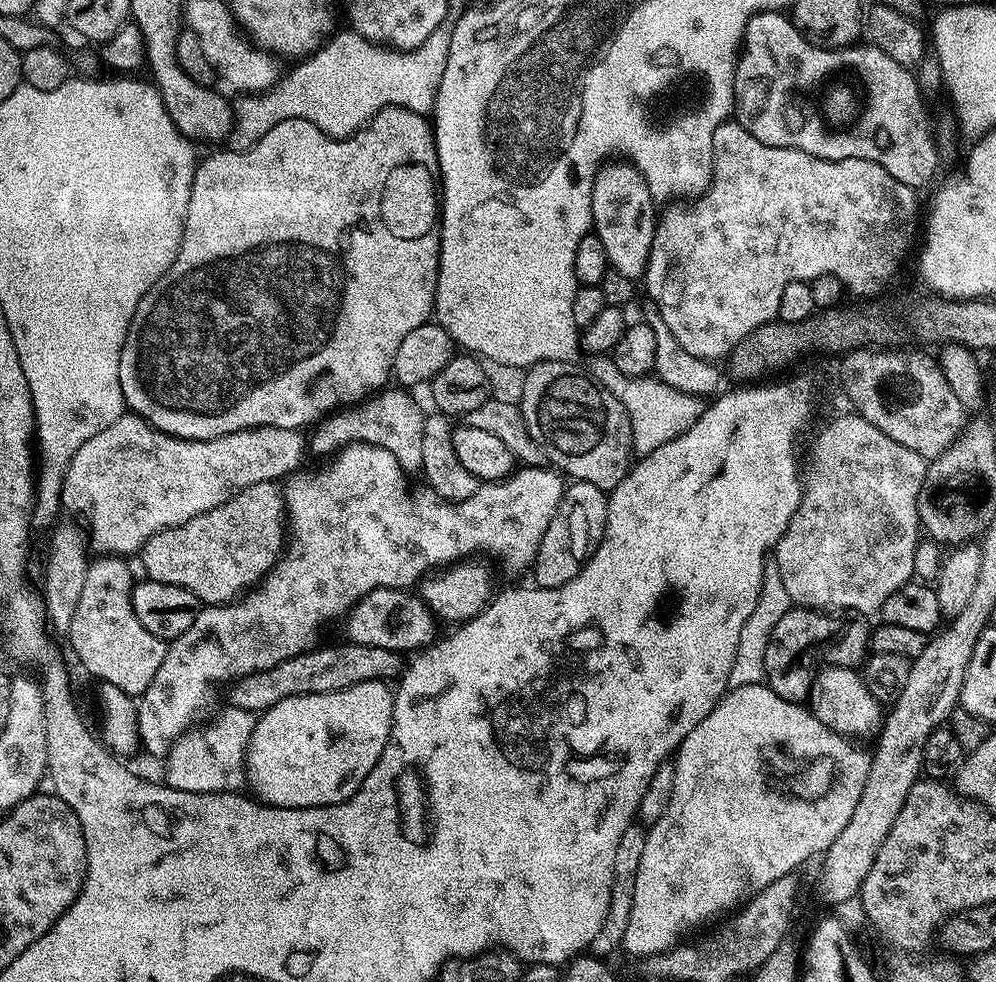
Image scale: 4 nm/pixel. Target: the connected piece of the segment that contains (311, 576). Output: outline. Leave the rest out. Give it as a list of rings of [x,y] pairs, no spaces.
[[[347,444],[345,448],[341,448],[325,464],[328,465],[321,472],[304,472],[305,470],[300,470],[287,477],[286,483],[288,485],[285,483],[282,491],[284,493],[286,528],[290,533],[290,543],[275,566],[273,566],[271,572],[251,591],[241,595],[239,599],[231,604],[201,607],[198,618],[194,618],[190,630],[186,630],[186,634],[182,634],[168,644],[168,653],[162,658],[162,666],[158,666],[158,674],[154,674],[154,682],[150,682],[150,686],[145,690],[144,695],[139,697],[136,705],[136,729],[140,731],[139,743],[150,755],[160,756],[160,758],[167,757],[176,739],[183,736],[186,731],[184,712],[202,711],[215,698],[216,684],[231,685],[234,680],[240,680],[244,676],[261,672],[267,668],[273,668],[275,664],[286,658],[297,656],[317,647],[316,635],[319,634],[320,628],[326,627],[331,620],[338,619],[337,621],[339,621],[341,618],[347,617],[348,609],[370,590],[375,588],[411,589],[413,586],[419,585],[420,581],[433,570],[443,569],[449,564],[455,564],[458,560],[472,558],[480,554],[476,552],[485,552],[488,556],[497,556],[500,559],[501,566],[508,572],[527,573],[536,560],[538,546],[542,546],[542,534],[546,534],[546,530],[562,502],[566,487],[565,477],[555,467],[520,466],[502,480],[481,483],[470,498],[459,502],[449,502],[440,497],[433,488],[427,486],[421,486],[421,488],[416,488],[411,492],[408,489],[409,477],[406,475],[404,467],[398,462],[398,458],[394,458],[394,454],[390,454],[390,450],[379,448],[373,444]]]

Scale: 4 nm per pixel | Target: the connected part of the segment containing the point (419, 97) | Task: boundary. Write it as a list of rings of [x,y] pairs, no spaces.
[[[452,24],[440,25],[422,46],[411,48],[409,52],[389,50],[371,40],[362,38],[351,30],[337,31],[324,41],[324,45],[311,56],[301,59],[297,68],[292,68],[281,77],[275,87],[260,94],[260,104],[256,104],[256,136],[266,134],[264,128],[272,120],[282,122],[286,118],[302,118],[314,122],[333,138],[347,138],[352,135],[352,103],[356,100],[356,83],[360,72],[364,72],[364,112],[371,118],[383,108],[409,108],[412,112],[428,114],[435,109],[438,86],[442,86],[442,73],[446,71],[450,58],[450,38]]]

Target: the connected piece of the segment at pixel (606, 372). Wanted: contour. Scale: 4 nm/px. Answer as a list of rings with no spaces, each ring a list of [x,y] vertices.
[[[596,358],[592,361],[590,372],[596,383],[610,390],[610,394],[614,394],[614,398],[618,398],[626,410],[630,448],[637,457],[658,450],[658,446],[666,446],[666,442],[681,436],[700,417],[701,397],[679,392],[651,375],[624,376],[612,358]]]

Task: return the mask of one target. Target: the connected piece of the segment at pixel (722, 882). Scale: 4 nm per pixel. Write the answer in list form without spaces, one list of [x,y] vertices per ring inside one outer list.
[[[767,683],[738,686],[727,692],[686,734],[686,738],[674,753],[674,795],[670,797],[670,806],[666,806],[666,814],[658,818],[658,822],[647,829],[646,846],[642,846],[642,862],[638,866],[638,878],[634,878],[634,906],[630,906],[630,922],[626,922],[626,934],[622,945],[623,951],[632,956],[647,958],[669,952],[685,939],[688,928],[696,928],[715,916],[723,917],[757,896],[770,882],[776,882],[783,876],[791,876],[799,864],[807,862],[811,856],[819,857],[842,834],[846,822],[850,822],[850,814],[854,814],[854,806],[858,806],[858,798],[862,798],[862,786],[866,782],[866,774],[870,774],[872,758],[869,749],[859,748],[859,743],[849,737],[822,726],[818,718],[803,703],[782,698]]]

